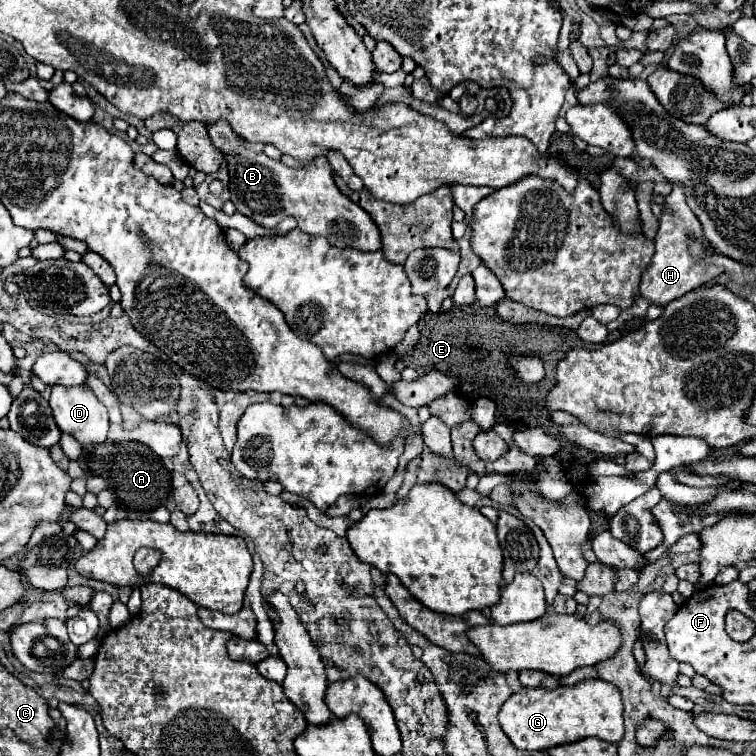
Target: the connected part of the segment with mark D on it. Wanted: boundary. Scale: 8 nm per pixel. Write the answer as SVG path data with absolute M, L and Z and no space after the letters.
M51 387L49 395L49 407L53 411L55 423L59 431L73 435L83 447L95 445L95 443L105 443L107 441L107 431L109 431L109 415L107 407L97 401L97 397L91 393L89 387Z

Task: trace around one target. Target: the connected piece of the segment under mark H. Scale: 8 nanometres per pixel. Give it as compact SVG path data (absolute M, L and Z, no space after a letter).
M673 185L671 195L665 197L665 209L659 217L659 231L655 237L655 255L653 255L651 263L647 265L643 279L641 279L639 289L641 289L643 299L649 299L655 305L667 305L667 303L683 297L691 289L699 287L701 283L723 273L723 269L719 269L707 261L695 261L689 253L689 245L687 245L689 239L707 241L703 235L699 219L695 217L695 213L685 203L683 189L679 185Z

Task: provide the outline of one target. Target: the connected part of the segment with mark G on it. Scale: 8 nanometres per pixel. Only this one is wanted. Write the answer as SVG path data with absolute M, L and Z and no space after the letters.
M591 679L583 681L575 687L557 687L553 691L547 689L521 689L513 693L505 705L499 711L499 725L503 733L509 737L509 741L521 749L521 751L547 751L551 747L575 743L587 737L599 737L609 743L619 743L623 739L623 703L621 693L615 685L603 681L603 679Z

